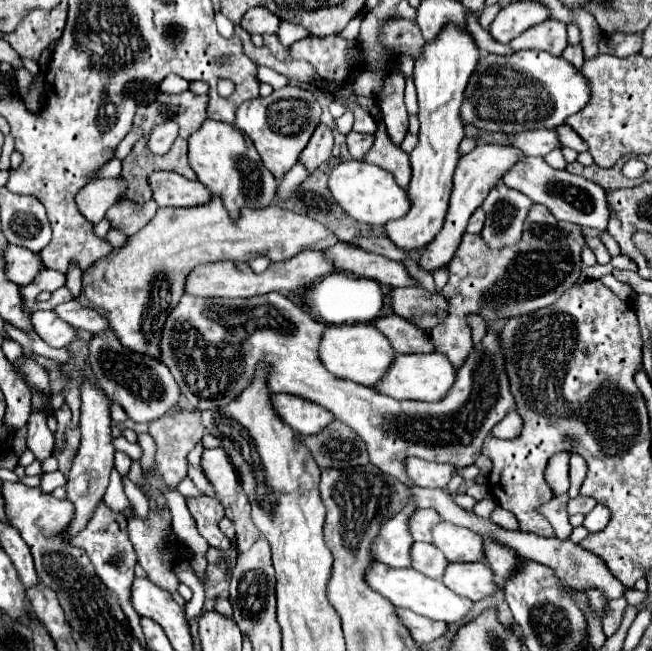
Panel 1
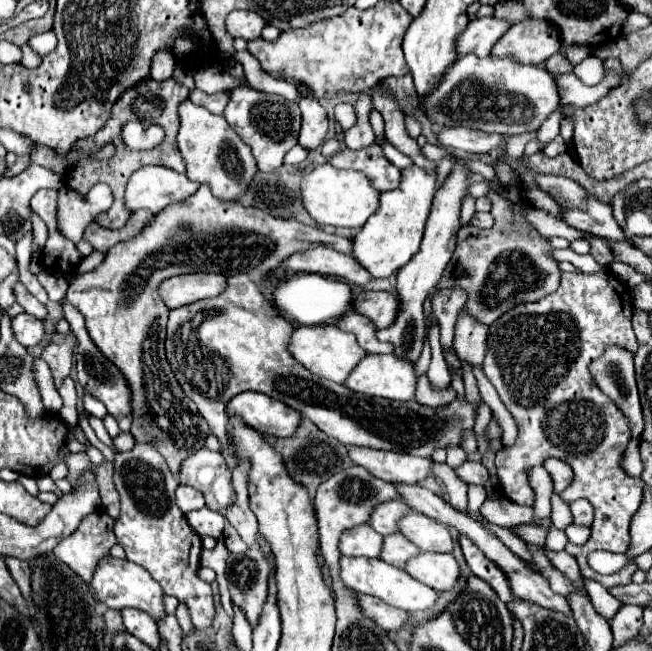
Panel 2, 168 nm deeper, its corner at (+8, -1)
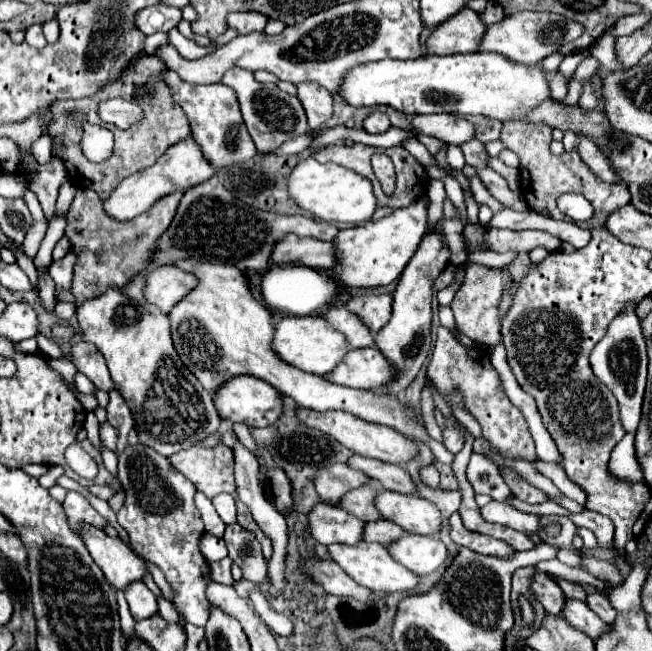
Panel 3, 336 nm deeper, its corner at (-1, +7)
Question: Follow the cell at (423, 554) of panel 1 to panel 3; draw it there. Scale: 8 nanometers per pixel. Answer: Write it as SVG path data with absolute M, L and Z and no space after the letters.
M378 520L378 522L368 522L366 530L364 530L364 540L366 542L378 542L382 546L392 544L394 540L398 540L398 536L404 536L406 532L402 532L402 528L398 528L398 524L390 524L390 520Z

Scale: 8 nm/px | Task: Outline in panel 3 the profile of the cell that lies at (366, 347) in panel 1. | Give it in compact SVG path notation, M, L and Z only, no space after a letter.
M286 316L276 322L276 334L272 342L274 352L286 360L288 364L294 364L300 370L314 372L314 374L330 374L338 362L350 352L350 344L346 344L346 336L342 332L334 332L330 324L322 316Z

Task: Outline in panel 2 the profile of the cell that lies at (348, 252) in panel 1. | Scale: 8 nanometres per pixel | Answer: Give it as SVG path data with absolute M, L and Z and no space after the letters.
M317 246L307 248L303 252L295 252L283 262L283 266L293 272L315 272L323 276L343 278L359 286L369 282L369 272L365 272L349 254L337 252L329 246Z

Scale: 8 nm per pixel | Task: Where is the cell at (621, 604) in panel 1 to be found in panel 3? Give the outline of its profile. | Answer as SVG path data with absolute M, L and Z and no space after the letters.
M560 550L558 552L558 556L556 556L560 562L564 562L564 564L568 564L568 566L572 566L572 568L582 568L582 558L576 554L576 552L572 552L572 550Z

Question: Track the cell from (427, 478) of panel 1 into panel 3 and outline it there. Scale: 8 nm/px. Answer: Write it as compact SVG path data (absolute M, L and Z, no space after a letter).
M298 408L298 414L300 414L300 420L304 424L334 436L340 444L344 444L346 448L350 448L352 452L356 452L360 456L374 458L374 460L380 460L380 462L390 462L390 464L404 464L404 462L414 460L418 456L418 446L412 440L404 438L402 434L398 434L398 432L386 428L386 426L360 420L360 418L356 418L348 412L338 412L338 410L336 412L314 412L314 410L308 410L308 408Z

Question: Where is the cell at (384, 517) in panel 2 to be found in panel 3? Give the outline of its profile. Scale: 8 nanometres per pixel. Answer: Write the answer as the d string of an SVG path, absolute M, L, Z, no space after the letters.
M372 484L356 488L356 490L348 492L338 506L346 508L348 512L352 512L354 516L358 516L364 522L382 520L382 514L378 512L378 508L374 508L374 496L378 496L378 492L380 490L376 486L372 486Z

